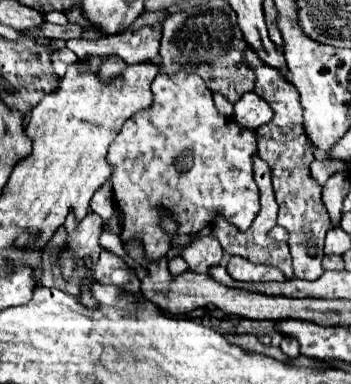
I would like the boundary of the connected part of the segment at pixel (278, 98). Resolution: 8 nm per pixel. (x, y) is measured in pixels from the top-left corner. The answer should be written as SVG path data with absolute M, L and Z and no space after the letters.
M248 48L244 54L244 62L254 70L256 74L256 92L270 104L274 110L274 120L266 126L260 126L256 130L258 134L258 156L270 166L272 178L274 178L274 194L276 202L280 206L278 210L278 224L284 226L290 234L288 246L292 254L292 268L294 276L302 280L316 280L324 274L322 258L324 258L324 236L330 230L330 218L322 204L320 192L322 188L308 176L308 164L314 160L312 148L308 144L304 124L302 124L302 108L300 100L296 96L296 88L292 88L290 82L286 82L276 68L266 66L252 48Z

